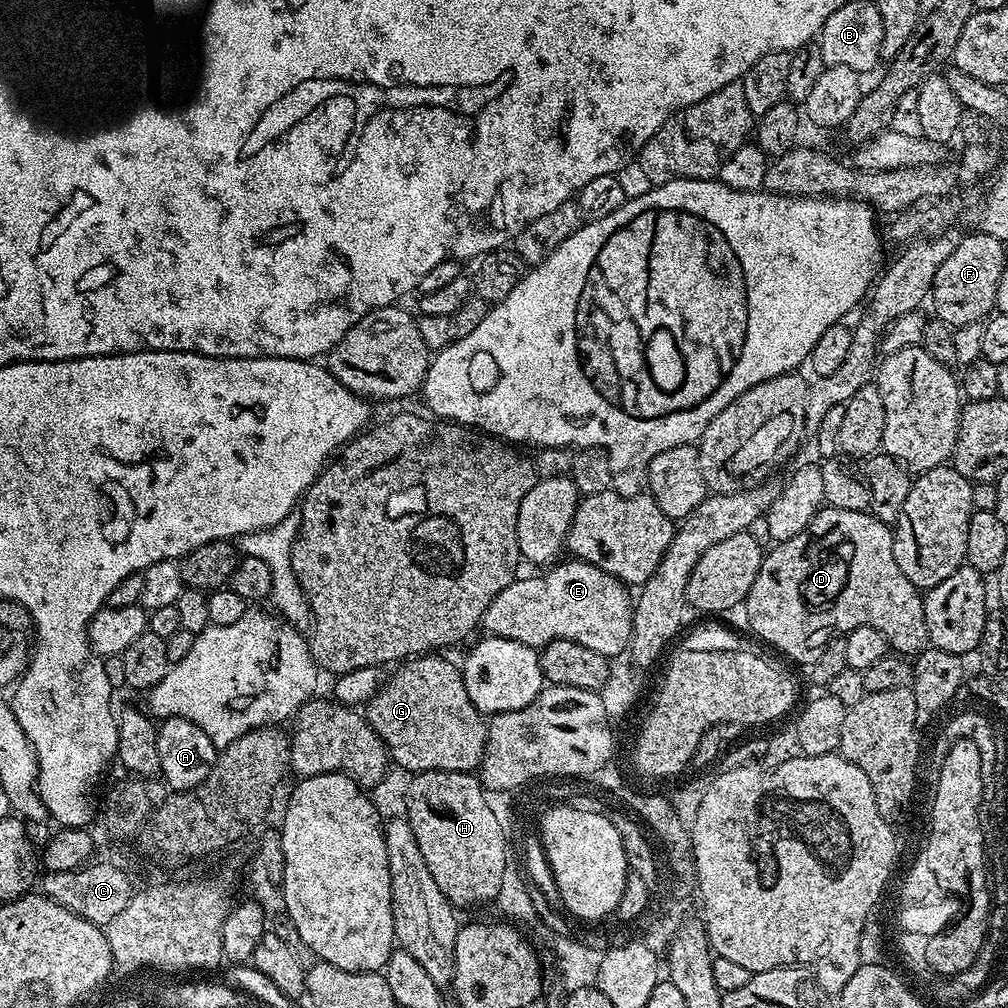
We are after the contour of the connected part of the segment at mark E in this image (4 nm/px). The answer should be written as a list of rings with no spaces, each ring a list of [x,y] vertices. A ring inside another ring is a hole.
[[[575,558],[569,561],[561,561],[541,571],[544,572],[541,576],[513,580],[502,594],[498,594],[498,598],[494,598],[494,602],[490,602],[482,621],[483,631],[489,636],[522,642],[537,650],[545,648],[550,641],[568,640],[609,658],[625,653],[631,645],[634,614],[634,600],[630,598],[629,587],[600,567]]]

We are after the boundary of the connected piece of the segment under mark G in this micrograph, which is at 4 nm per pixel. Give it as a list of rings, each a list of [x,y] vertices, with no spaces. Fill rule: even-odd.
[[[425,654],[415,658],[409,658],[395,669],[396,673],[392,677],[385,679],[380,685],[380,691],[368,701],[366,705],[366,719],[376,732],[378,738],[388,747],[388,755],[391,763],[398,768],[404,768],[413,774],[417,772],[471,772],[475,773],[483,762],[484,751],[487,748],[488,725],[486,723],[485,713],[477,710],[474,702],[470,702],[470,694],[466,694],[464,685],[464,674],[459,667],[456,668],[448,660],[443,660],[440,654]]]

